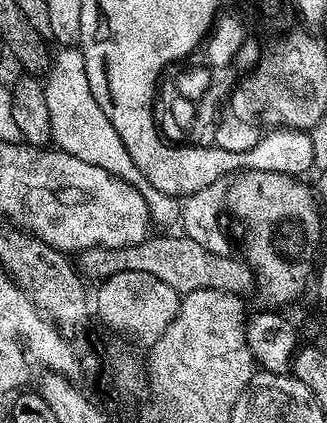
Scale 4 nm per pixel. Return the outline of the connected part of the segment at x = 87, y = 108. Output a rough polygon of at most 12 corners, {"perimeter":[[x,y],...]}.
{"perimeter":[[82,49],[54,54],[43,90],[58,148],[137,187],[156,226],[180,224],[125,151],[85,75]]}

